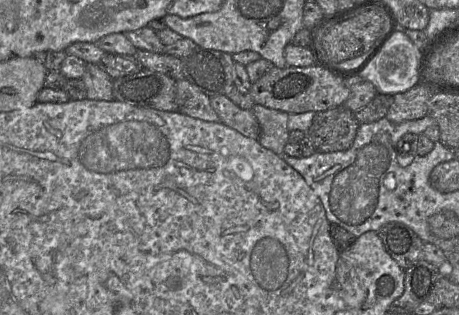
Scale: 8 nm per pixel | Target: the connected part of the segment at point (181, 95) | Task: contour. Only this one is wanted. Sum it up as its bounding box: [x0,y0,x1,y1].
[175,78,220,122]

